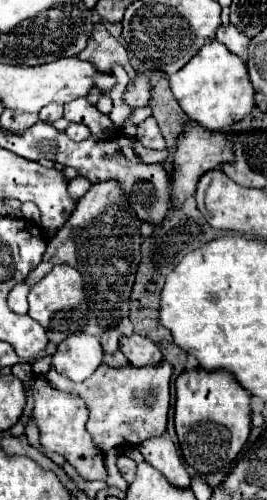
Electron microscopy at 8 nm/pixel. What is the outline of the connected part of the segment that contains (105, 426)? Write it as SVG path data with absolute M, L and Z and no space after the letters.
M160 362L156 366L124 366L124 368L110 368L100 364L96 372L86 378L84 382L72 382L70 378L60 376L58 372L48 372L50 386L64 390L64 392L78 392L88 404L90 418L88 418L88 432L92 434L94 444L108 452L112 448L120 448L124 444L138 446L144 440L164 434L168 408L170 408L170 376L172 366L168 362Z

